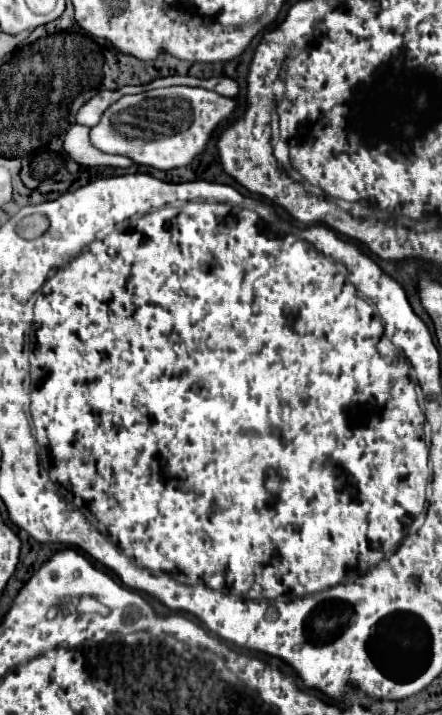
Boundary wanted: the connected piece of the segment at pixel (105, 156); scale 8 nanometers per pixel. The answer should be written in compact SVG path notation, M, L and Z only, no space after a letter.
M71 125L65 133L63 133L63 151L67 157L71 157L73 161L81 163L81 165L105 165L105 167L135 167L137 163L131 157L123 157L123 155L111 155L111 153L103 153L99 149L95 149L89 141L89 127L85 125Z

